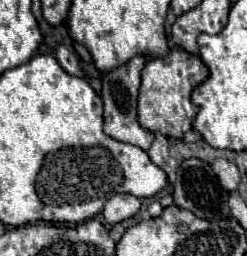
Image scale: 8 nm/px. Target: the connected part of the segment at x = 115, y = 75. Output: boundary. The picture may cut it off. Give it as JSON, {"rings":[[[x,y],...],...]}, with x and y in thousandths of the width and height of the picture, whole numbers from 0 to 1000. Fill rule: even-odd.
{"rings":[[[555,219],[555,227],[522,234],[514,250],[417,289],[409,297],[409,320],[417,320],[409,383],[417,383],[417,414],[425,414],[425,523],[466,547],[522,555],[538,570],[603,586],[628,523],[571,500],[555,477],[555,359],[563,359],[563,320],[571,320],[571,266],[587,258],[587,242],[595,242],[587,219]]]}

